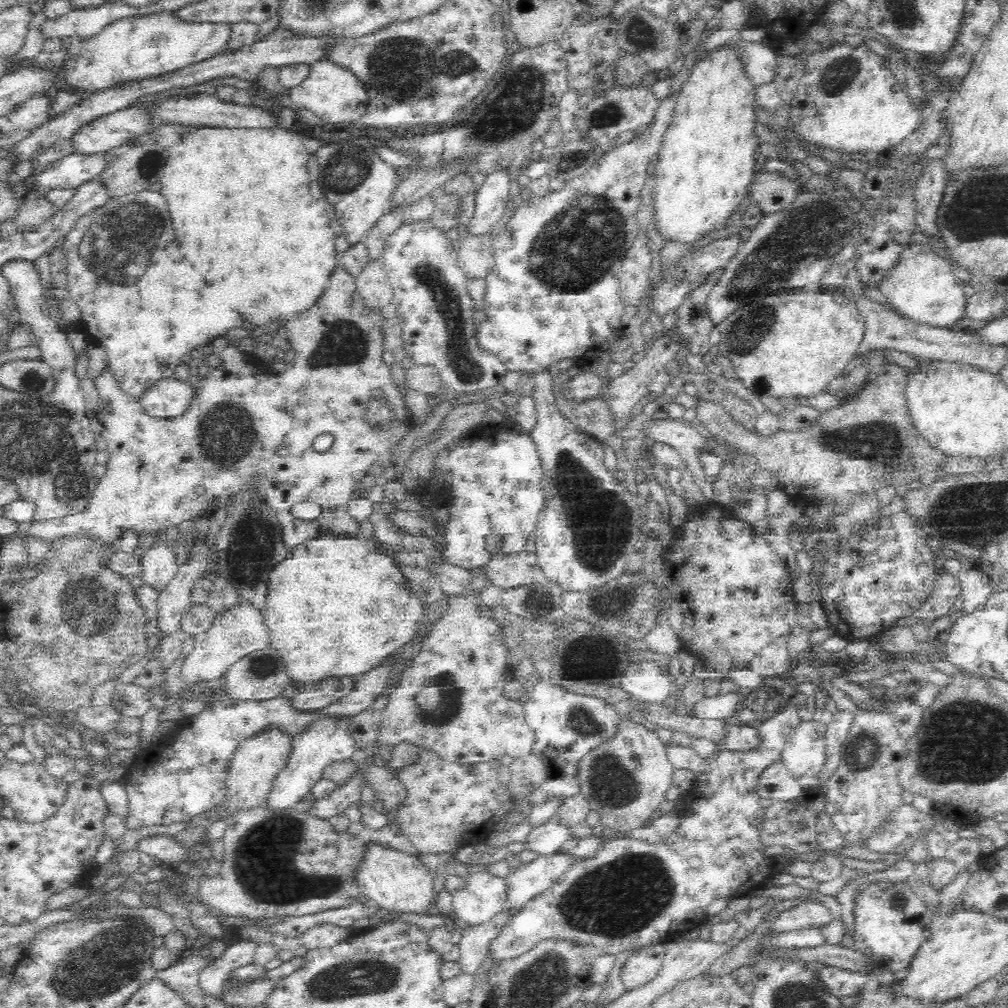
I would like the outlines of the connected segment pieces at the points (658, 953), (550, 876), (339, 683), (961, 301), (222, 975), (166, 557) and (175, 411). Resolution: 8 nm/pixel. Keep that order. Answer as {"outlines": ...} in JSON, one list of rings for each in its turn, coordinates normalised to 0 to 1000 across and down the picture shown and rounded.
{"outlines":[[[[659,935],[626,944],[616,958],[619,982],[626,984],[652,970],[660,947]]],[[[563,843],[548,848],[538,848],[531,850],[518,849],[518,854],[514,857],[506,859],[506,867],[502,869],[502,895],[498,905],[510,907],[512,904],[517,903],[528,891],[534,887],[545,883],[548,877],[554,873],[565,859],[565,855],[570,852]]],[[[351,672],[325,673],[313,680],[299,684],[288,692],[288,702],[304,708],[304,706],[317,706],[327,698],[335,696],[351,683]]],[[[906,240],[895,250],[892,263],[883,270],[883,274],[875,280],[873,284],[874,293],[879,295],[881,304],[895,315],[905,317],[910,320],[919,321],[925,325],[942,325],[944,321],[961,317],[956,312],[958,296],[953,285],[952,278],[944,272],[942,263],[935,255],[931,254],[923,244],[915,240]]],[[[238,933],[229,939],[215,944],[210,954],[199,964],[198,971],[203,988],[209,990],[212,996],[219,992],[225,968],[234,960],[254,955],[254,943],[259,940],[261,938],[257,938],[255,935]]],[[[157,534],[144,544],[140,555],[142,566],[139,569],[140,578],[155,582],[159,587],[175,567],[175,557],[171,541]]],[[[159,376],[137,396],[138,405],[149,414],[173,416],[185,409],[191,399],[192,389],[190,378]]]]}

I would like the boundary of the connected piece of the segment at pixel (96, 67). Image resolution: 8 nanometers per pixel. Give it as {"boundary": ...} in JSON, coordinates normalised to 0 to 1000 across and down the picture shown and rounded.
{"boundary":[[[169,11],[123,18],[91,38],[71,39],[61,55],[64,57],[61,85],[89,94],[127,80],[168,72],[223,52],[228,34],[228,24],[181,23],[173,20]]]}

